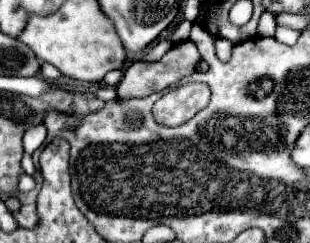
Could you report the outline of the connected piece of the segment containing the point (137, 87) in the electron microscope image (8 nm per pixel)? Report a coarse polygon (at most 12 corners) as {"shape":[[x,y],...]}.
{"shape":[[178,42],[158,62],[132,62],[116,86],[126,100],[190,76],[200,56]]}

